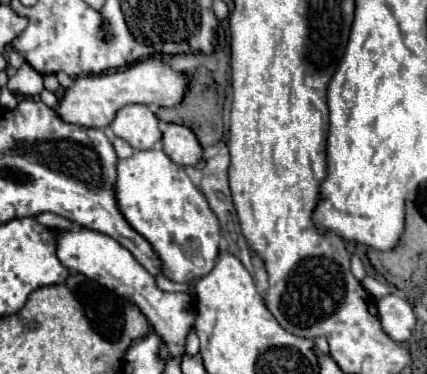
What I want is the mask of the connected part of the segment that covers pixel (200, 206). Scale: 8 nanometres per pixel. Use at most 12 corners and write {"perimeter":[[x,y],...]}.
{"perimeter":[[161,149],[117,163],[119,211],[175,283],[207,275],[221,227]]}

